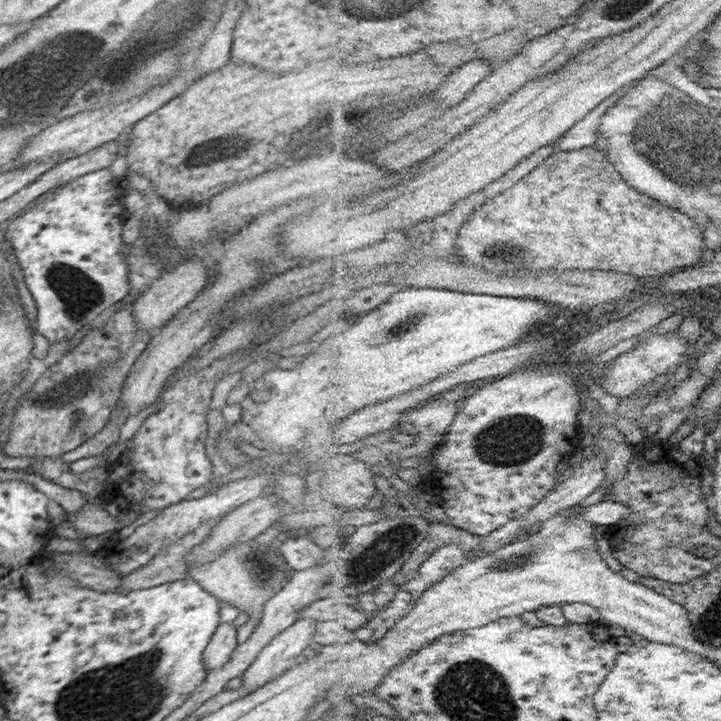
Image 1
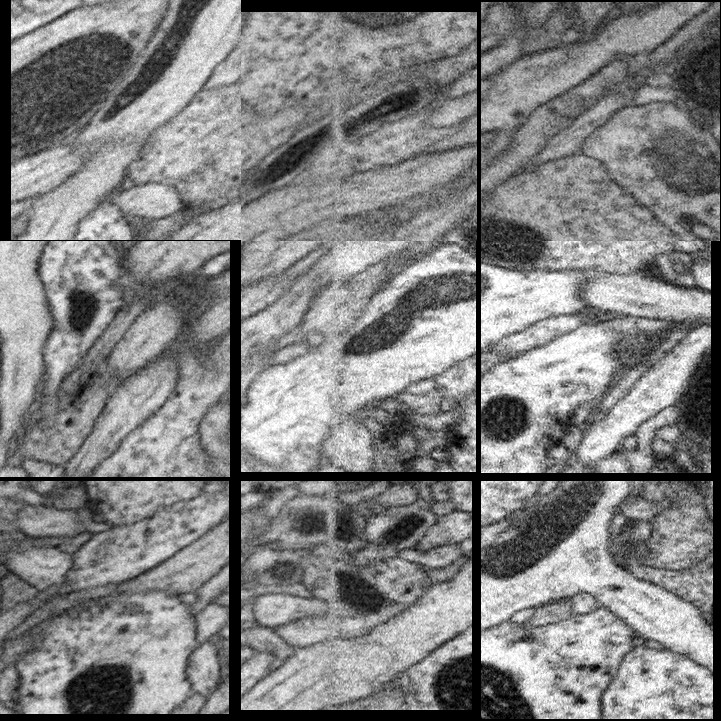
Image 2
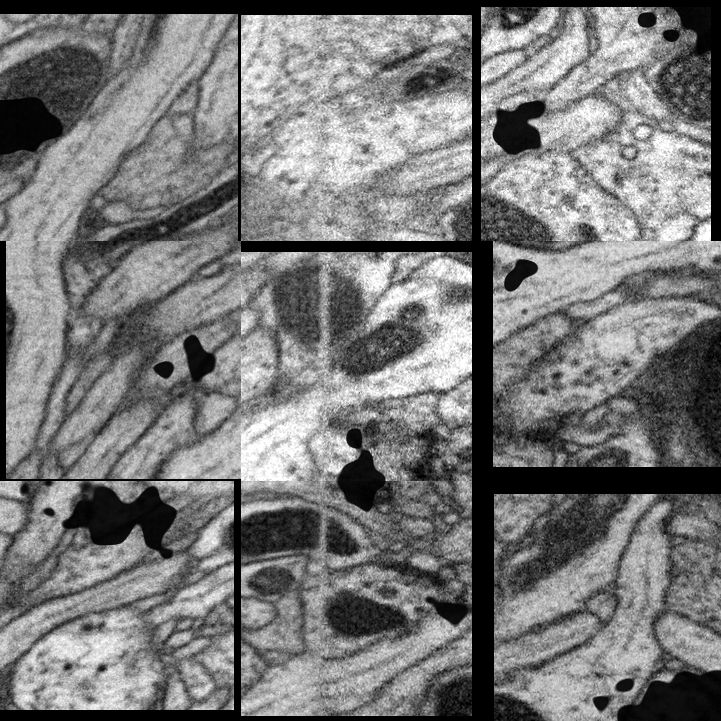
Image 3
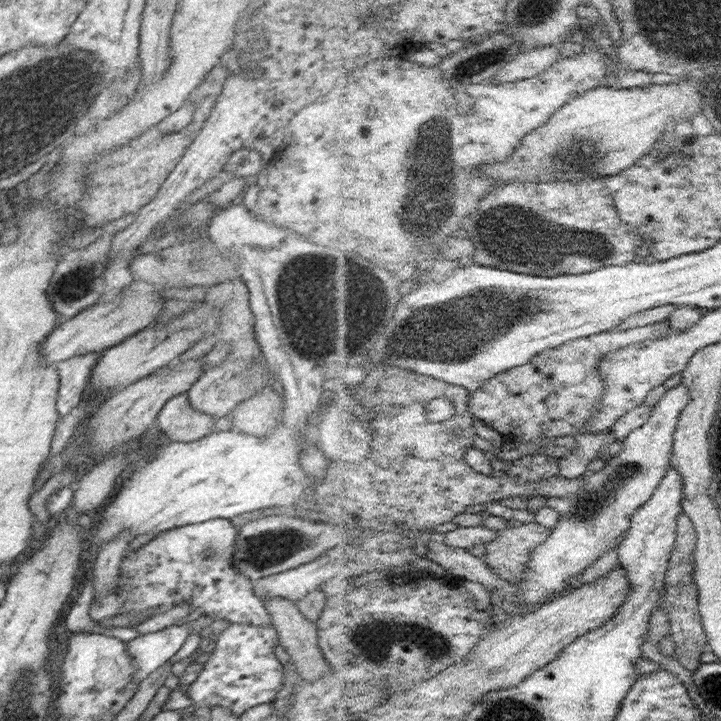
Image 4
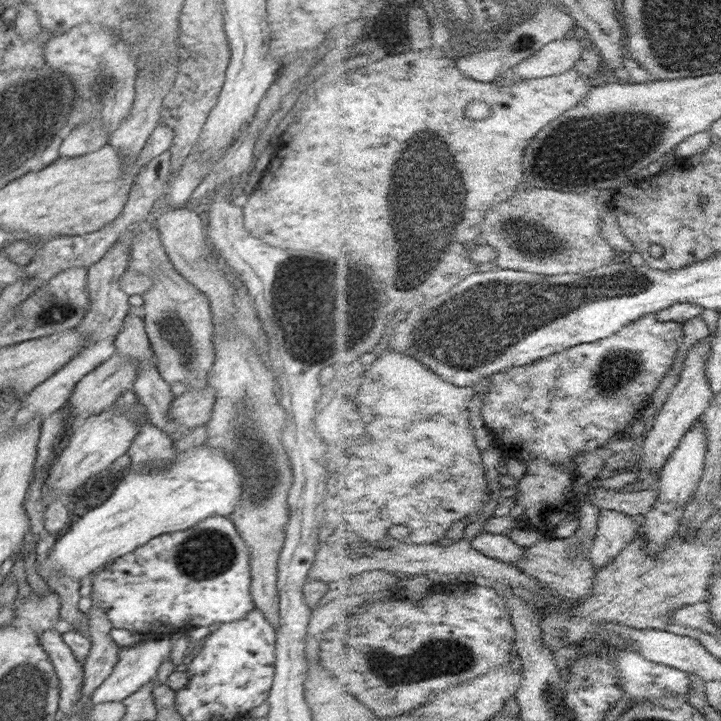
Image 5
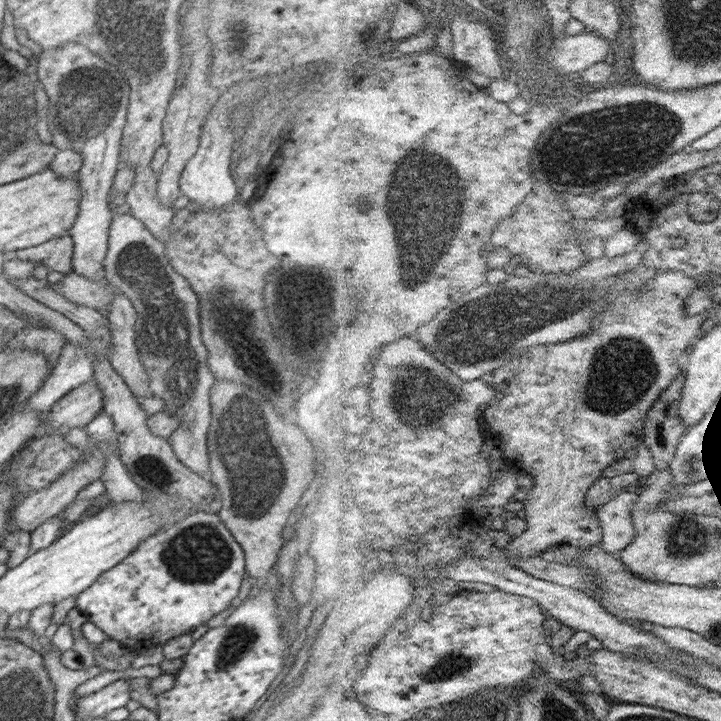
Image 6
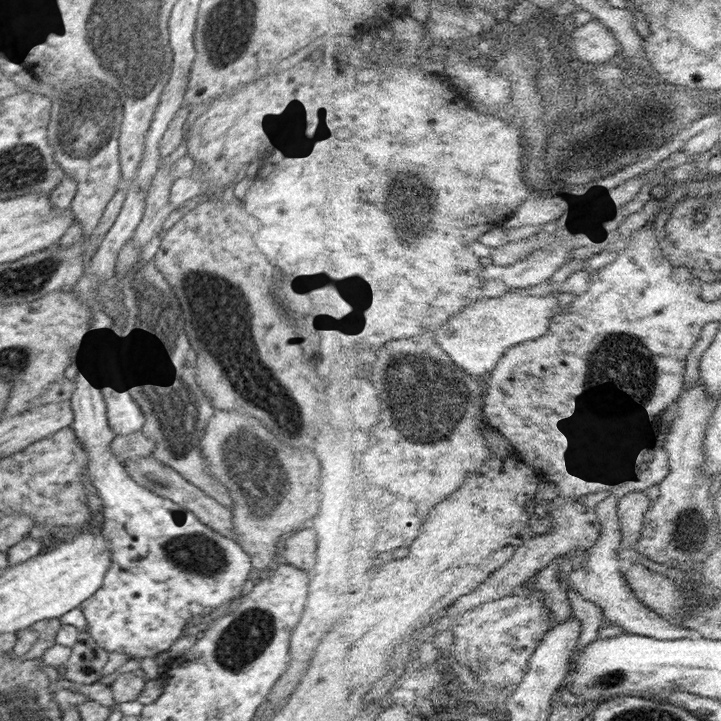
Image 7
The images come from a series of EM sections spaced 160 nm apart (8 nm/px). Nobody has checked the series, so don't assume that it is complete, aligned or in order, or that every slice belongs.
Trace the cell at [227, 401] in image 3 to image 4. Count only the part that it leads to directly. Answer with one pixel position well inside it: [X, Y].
[178, 421]

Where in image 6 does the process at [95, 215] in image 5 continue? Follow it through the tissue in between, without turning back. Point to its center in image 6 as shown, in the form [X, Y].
[26, 213]

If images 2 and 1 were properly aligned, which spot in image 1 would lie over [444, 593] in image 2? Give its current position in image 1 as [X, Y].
[443, 606]

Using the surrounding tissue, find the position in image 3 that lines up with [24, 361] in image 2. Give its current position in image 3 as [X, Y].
[35, 354]

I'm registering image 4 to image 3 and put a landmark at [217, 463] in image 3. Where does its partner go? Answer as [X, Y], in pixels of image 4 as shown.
[219, 469]

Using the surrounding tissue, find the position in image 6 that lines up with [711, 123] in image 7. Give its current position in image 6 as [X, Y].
[709, 133]

